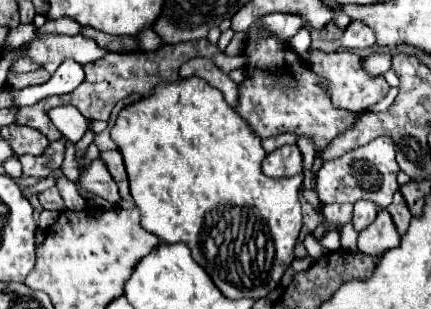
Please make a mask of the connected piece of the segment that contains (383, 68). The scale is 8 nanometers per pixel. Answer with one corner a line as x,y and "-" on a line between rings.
376,52
376,54
370,54
366,58
362,58
362,66
368,70
370,76
382,76
390,70
392,66
392,60
390,60
390,54
388,52

